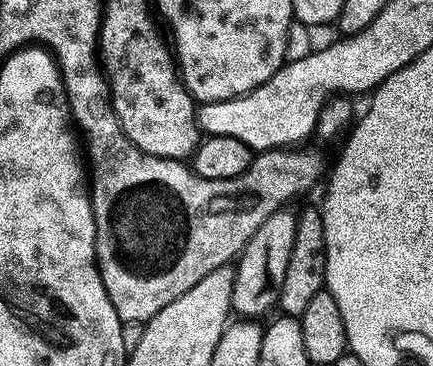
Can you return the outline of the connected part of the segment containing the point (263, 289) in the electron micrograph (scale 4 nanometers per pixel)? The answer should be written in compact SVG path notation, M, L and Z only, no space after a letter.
M280 209L270 212L267 220L257 229L253 241L237 260L236 288L233 289L232 305L234 314L244 320L263 321L271 310L279 307L279 294L285 285L285 273L289 273L289 261L297 245L299 232L298 214Z

